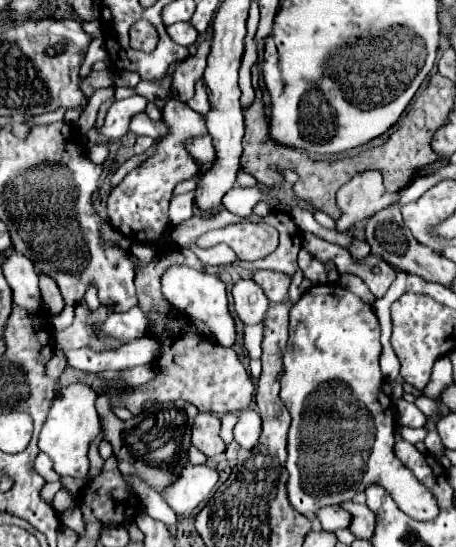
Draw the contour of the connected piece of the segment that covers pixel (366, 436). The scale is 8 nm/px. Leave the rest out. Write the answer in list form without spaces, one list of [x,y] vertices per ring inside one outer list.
[[[322,284],[322,286],[312,286],[290,310],[290,338],[286,342],[286,352],[282,356],[284,362],[284,374],[282,374],[282,390],[280,390],[280,398],[284,402],[284,406],[290,410],[292,416],[292,426],[288,432],[288,462],[286,462],[286,470],[288,470],[288,482],[286,482],[286,490],[288,490],[288,500],[294,506],[294,510],[298,510],[304,516],[312,516],[316,514],[320,508],[324,506],[332,506],[332,504],[344,504],[348,500],[352,500],[358,492],[364,492],[370,484],[378,484],[382,488],[386,488],[388,492],[392,492],[392,498],[396,500],[398,508],[402,512],[406,512],[408,516],[412,516],[414,520],[434,520],[440,512],[438,502],[434,500],[434,494],[418,484],[418,480],[414,480],[414,474],[392,454],[394,452],[394,436],[392,436],[392,428],[396,426],[394,420],[394,410],[392,410],[392,398],[388,394],[382,392],[382,384],[386,382],[382,372],[380,372],[380,354],[382,354],[382,344],[380,344],[380,324],[378,318],[374,314],[374,308],[366,302],[362,302],[358,296],[354,296],[348,288],[342,288],[340,284]]]

